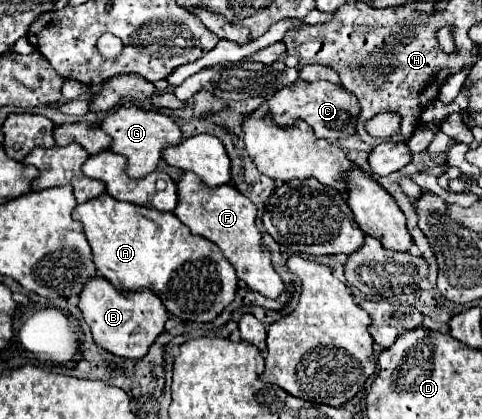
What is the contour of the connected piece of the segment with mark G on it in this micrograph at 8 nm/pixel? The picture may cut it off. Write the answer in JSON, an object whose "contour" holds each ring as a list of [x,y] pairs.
{"contour":[[[124,103],[120,105],[114,113],[110,113],[100,127],[112,137],[112,151],[120,153],[128,159],[128,167],[126,173],[128,177],[144,177],[148,173],[152,173],[160,161],[160,151],[166,145],[178,145],[182,141],[182,133],[180,127],[166,115],[158,113],[158,111],[144,111],[134,103]]]}

